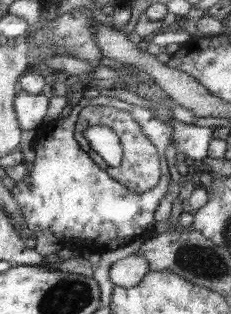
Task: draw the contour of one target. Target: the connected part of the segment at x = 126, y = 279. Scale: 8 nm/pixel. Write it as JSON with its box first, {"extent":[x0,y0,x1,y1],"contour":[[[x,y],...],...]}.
{"extent":[108,254,150,288],"contour":[[[133,254],[119,258],[108,271],[108,277],[115,286],[133,288],[143,280],[150,268],[147,260]]]}

